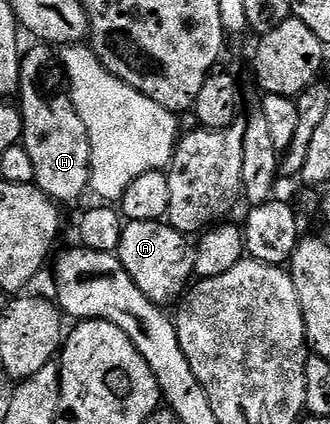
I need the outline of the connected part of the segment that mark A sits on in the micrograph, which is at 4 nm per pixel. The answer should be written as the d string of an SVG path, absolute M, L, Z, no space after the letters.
M164 221L125 224L116 254L131 279L152 303L168 305L168 302L176 297L178 299L187 290L188 281L190 277L193 278L196 269L195 246L187 239L183 232L174 230Z

